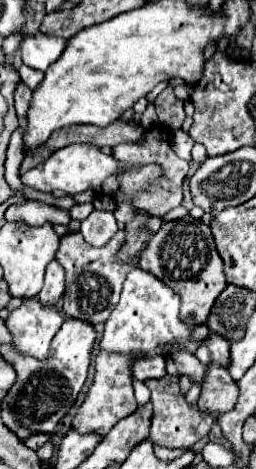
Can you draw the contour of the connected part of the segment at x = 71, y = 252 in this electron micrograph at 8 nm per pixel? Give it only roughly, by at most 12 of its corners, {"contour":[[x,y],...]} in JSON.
{"contour":[[125,231],[103,247],[61,239],[63,313],[105,323],[139,257]]}

